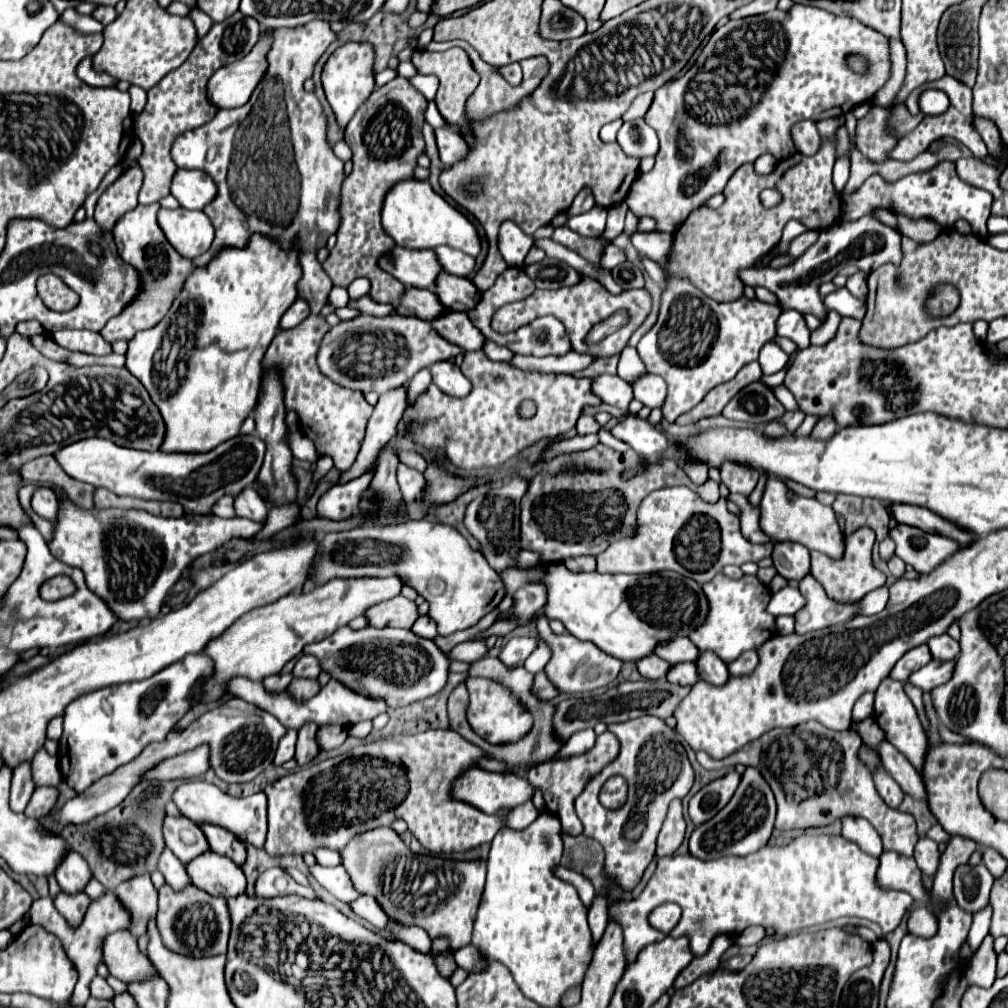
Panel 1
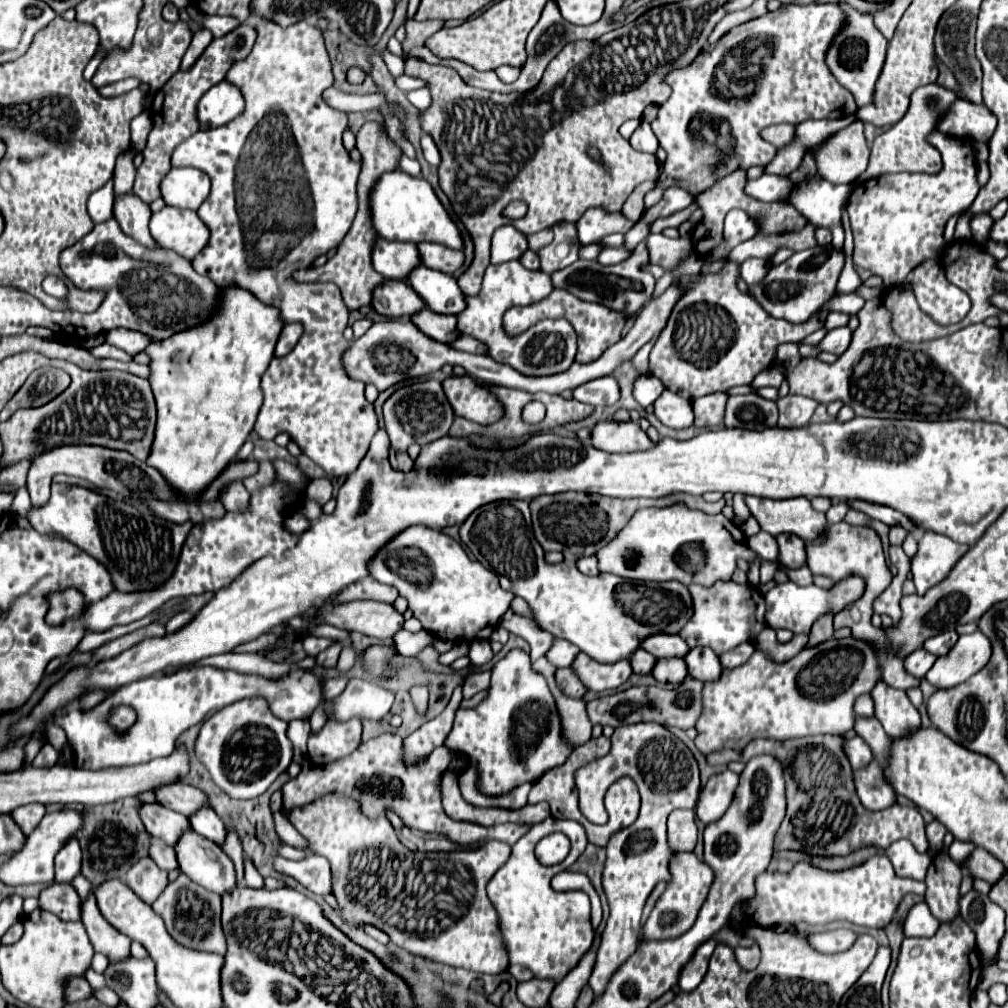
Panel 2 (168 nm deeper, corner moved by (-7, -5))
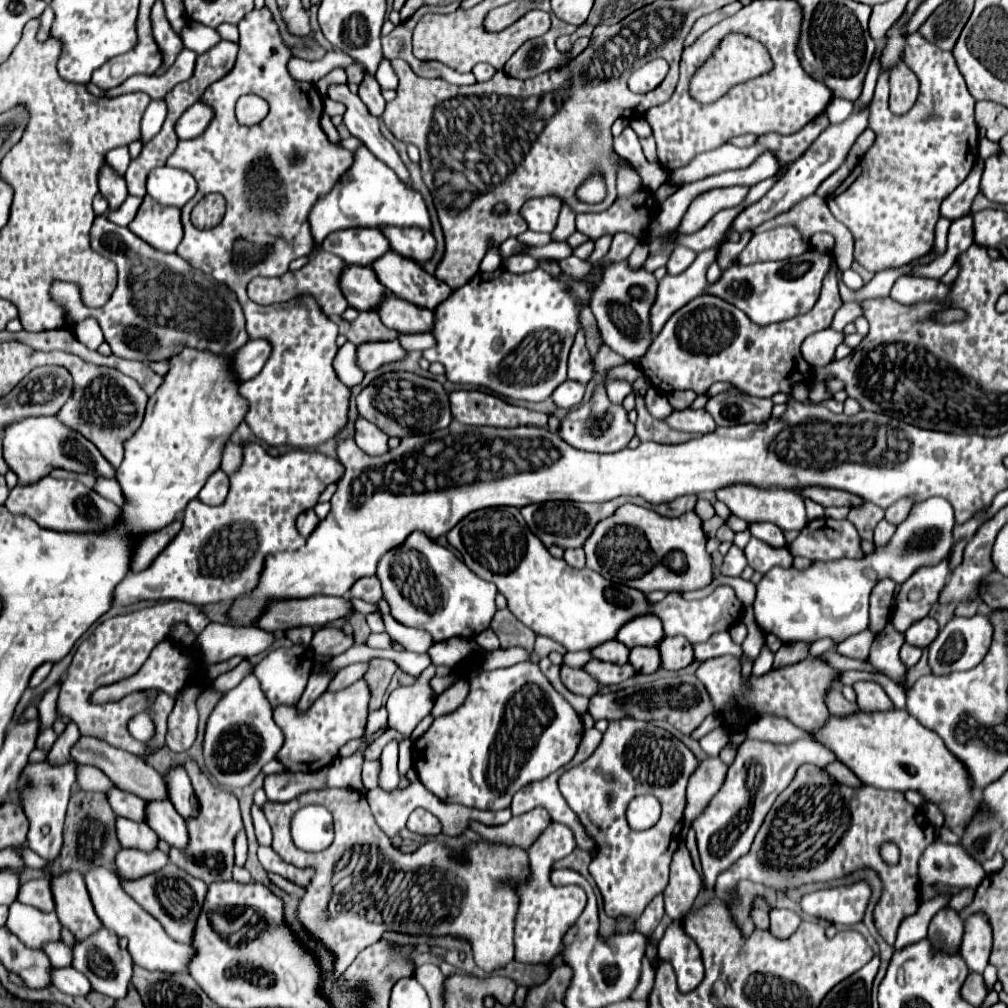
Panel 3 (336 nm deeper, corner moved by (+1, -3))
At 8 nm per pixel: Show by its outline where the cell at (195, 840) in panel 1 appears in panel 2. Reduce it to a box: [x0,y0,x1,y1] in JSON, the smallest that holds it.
[140,803,192,847]

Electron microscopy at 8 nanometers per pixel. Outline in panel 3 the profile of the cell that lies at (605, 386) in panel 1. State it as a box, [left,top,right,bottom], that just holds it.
[552,381,586,409]

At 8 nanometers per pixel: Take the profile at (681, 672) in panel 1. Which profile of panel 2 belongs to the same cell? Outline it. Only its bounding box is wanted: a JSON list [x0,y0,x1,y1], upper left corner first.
[652,659,688,683]

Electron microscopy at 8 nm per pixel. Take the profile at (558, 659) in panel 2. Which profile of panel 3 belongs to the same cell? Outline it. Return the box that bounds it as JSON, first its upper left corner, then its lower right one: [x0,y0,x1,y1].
[564,651,590,667]

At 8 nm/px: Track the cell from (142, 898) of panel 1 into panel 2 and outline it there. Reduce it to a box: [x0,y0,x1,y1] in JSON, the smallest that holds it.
[126,857,168,903]

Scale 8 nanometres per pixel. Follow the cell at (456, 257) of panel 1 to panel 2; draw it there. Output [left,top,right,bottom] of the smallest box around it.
[418,245,464,275]

